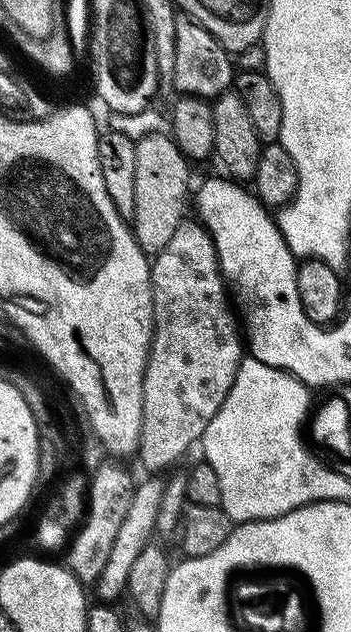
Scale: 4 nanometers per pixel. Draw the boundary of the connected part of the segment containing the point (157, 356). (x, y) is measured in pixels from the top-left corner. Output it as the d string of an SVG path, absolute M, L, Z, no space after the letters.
M192 221L181 223L179 229L175 229L175 237L171 237L171 241L167 241L167 245L151 263L153 277L153 344L149 346L149 363L145 366L145 376L143 377L143 425L141 426L141 441L137 446L136 454L136 458L141 459L142 465L149 470L146 471L149 473L168 472L170 470L168 467L172 463L179 462L192 447L195 447L201 436L205 434L211 417L215 417L215 413L219 413L219 409L235 381L237 370L243 358L243 331L239 326L239 319L235 314L235 307L231 302L225 278L221 276L221 266L217 264L217 250L213 244L212 234L200 222L197 223L192 223Z

